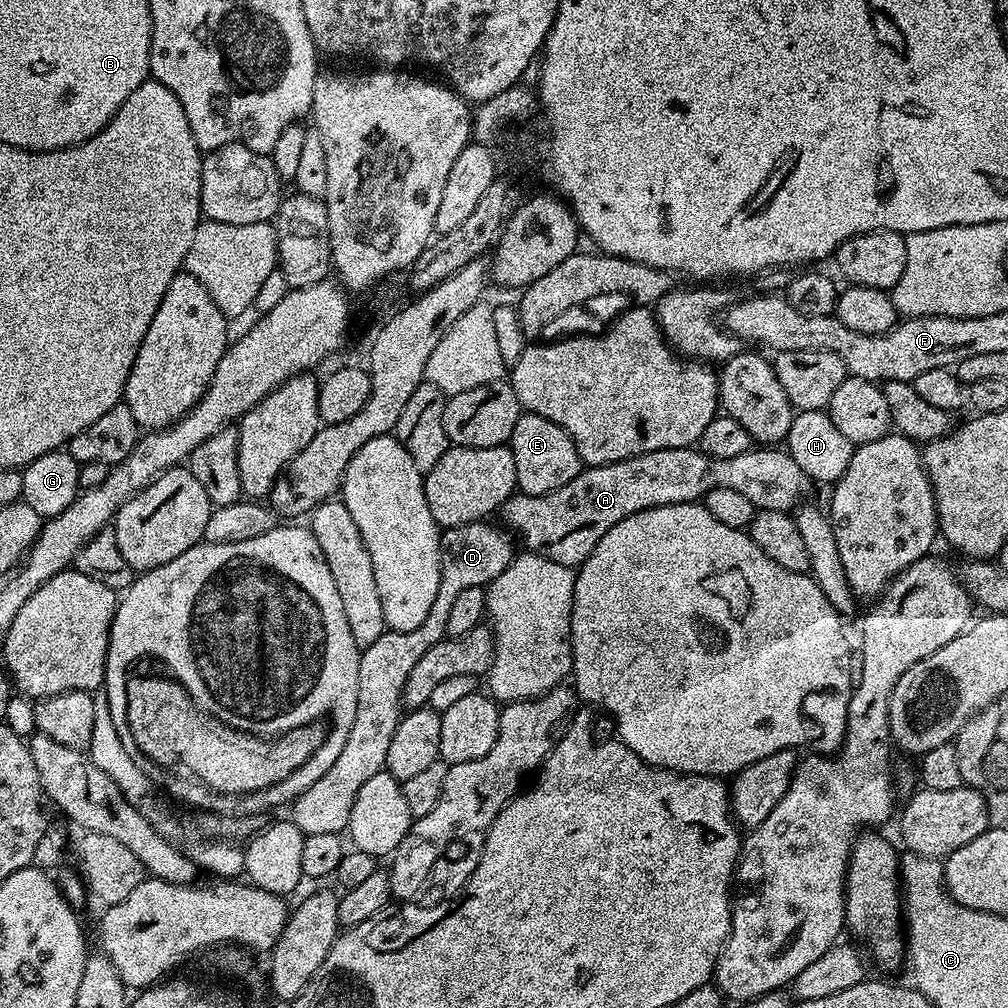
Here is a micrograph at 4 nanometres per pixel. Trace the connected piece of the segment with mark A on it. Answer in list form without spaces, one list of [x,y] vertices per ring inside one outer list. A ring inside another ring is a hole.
[[[756,446],[751,452],[737,454],[735,458],[714,458],[695,447],[663,448],[631,456],[613,464],[585,467],[574,478],[570,478],[566,486],[558,486],[558,490],[550,490],[550,494],[537,496],[513,494],[504,503],[502,515],[505,520],[503,523],[515,533],[518,540],[520,535],[520,540],[524,543],[523,547],[527,551],[536,552],[562,566],[576,570],[594,550],[594,546],[598,546],[602,534],[606,534],[610,526],[618,526],[618,522],[622,522],[622,518],[630,514],[638,514],[642,510],[667,504],[694,504],[703,501],[704,496],[715,488],[738,490],[738,494],[750,498],[750,502],[758,510],[765,508],[791,513],[807,497],[804,495],[807,494],[808,487],[810,487],[808,476],[798,467],[798,462],[790,458],[788,451],[780,446]]]

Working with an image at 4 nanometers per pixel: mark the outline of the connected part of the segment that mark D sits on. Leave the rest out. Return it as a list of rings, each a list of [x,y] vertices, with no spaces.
[[[475,520],[441,531],[438,598],[434,598],[434,606],[430,606],[426,622],[422,622],[418,630],[409,632],[385,630],[378,642],[361,651],[358,706],[354,710],[354,726],[350,726],[350,734],[346,737],[342,752],[334,759],[334,766],[323,769],[321,776],[309,788],[305,787],[290,804],[292,824],[298,826],[298,830],[305,836],[343,833],[347,829],[350,810],[354,810],[354,798],[358,798],[358,790],[362,790],[363,784],[374,778],[374,774],[385,771],[386,750],[390,750],[390,738],[394,738],[394,730],[402,715],[406,678],[410,676],[410,670],[414,670],[418,658],[422,658],[422,654],[426,654],[430,646],[445,639],[446,617],[450,614],[454,598],[458,598],[462,590],[484,588],[491,584],[498,578],[498,574],[502,574],[502,570],[506,570],[506,566],[510,566],[514,559],[513,537],[503,527],[495,528],[488,523],[492,522]]]

